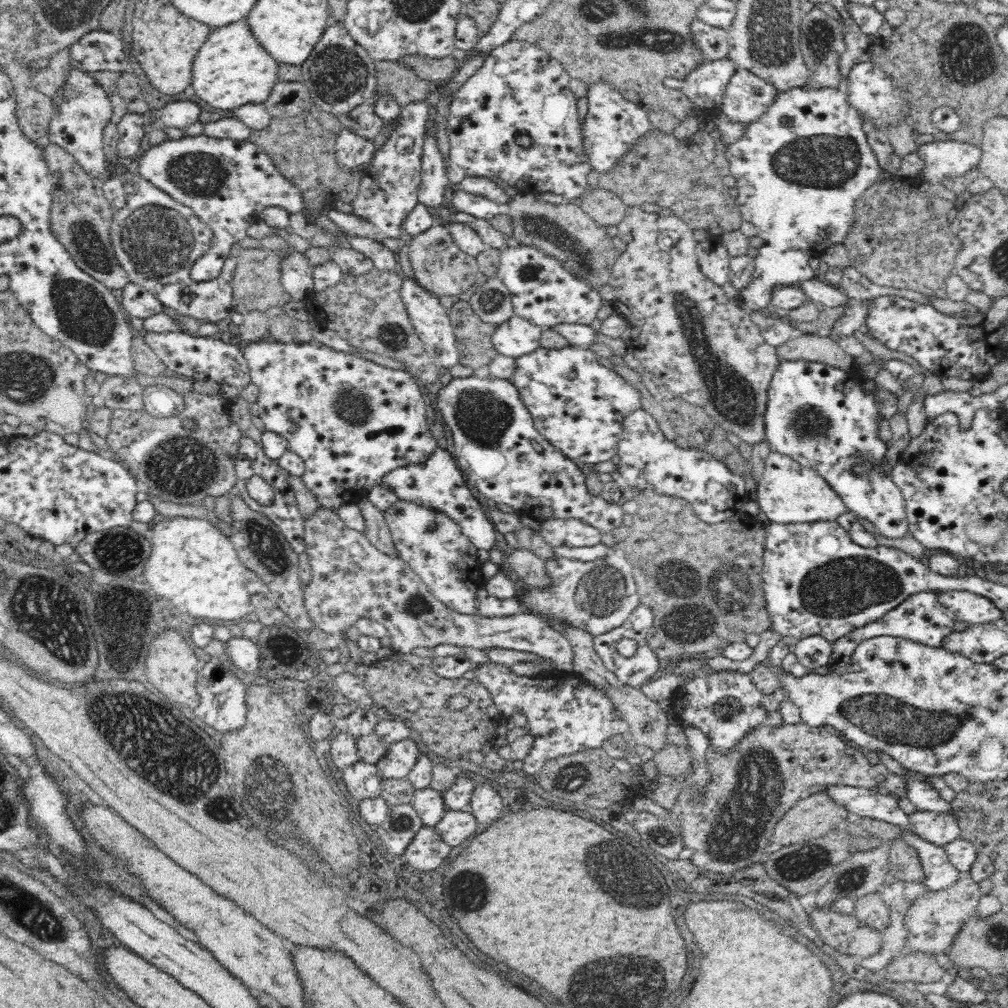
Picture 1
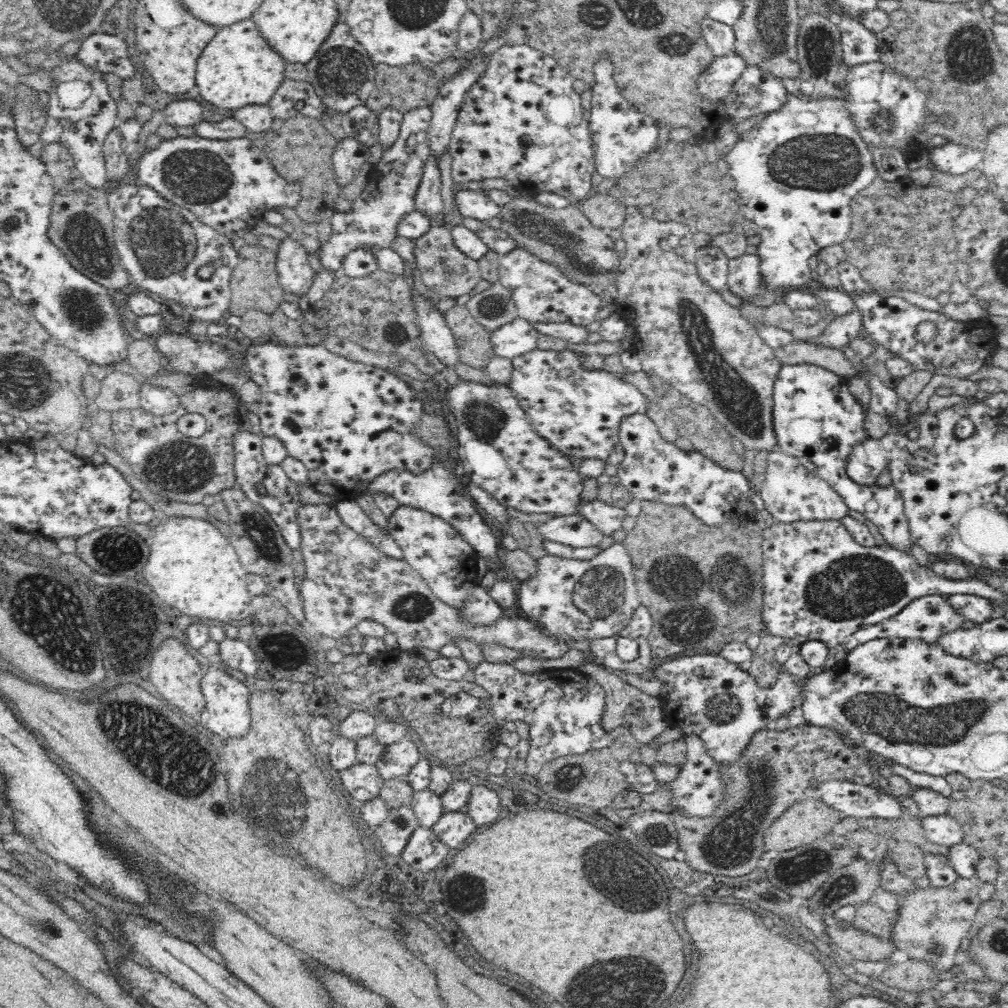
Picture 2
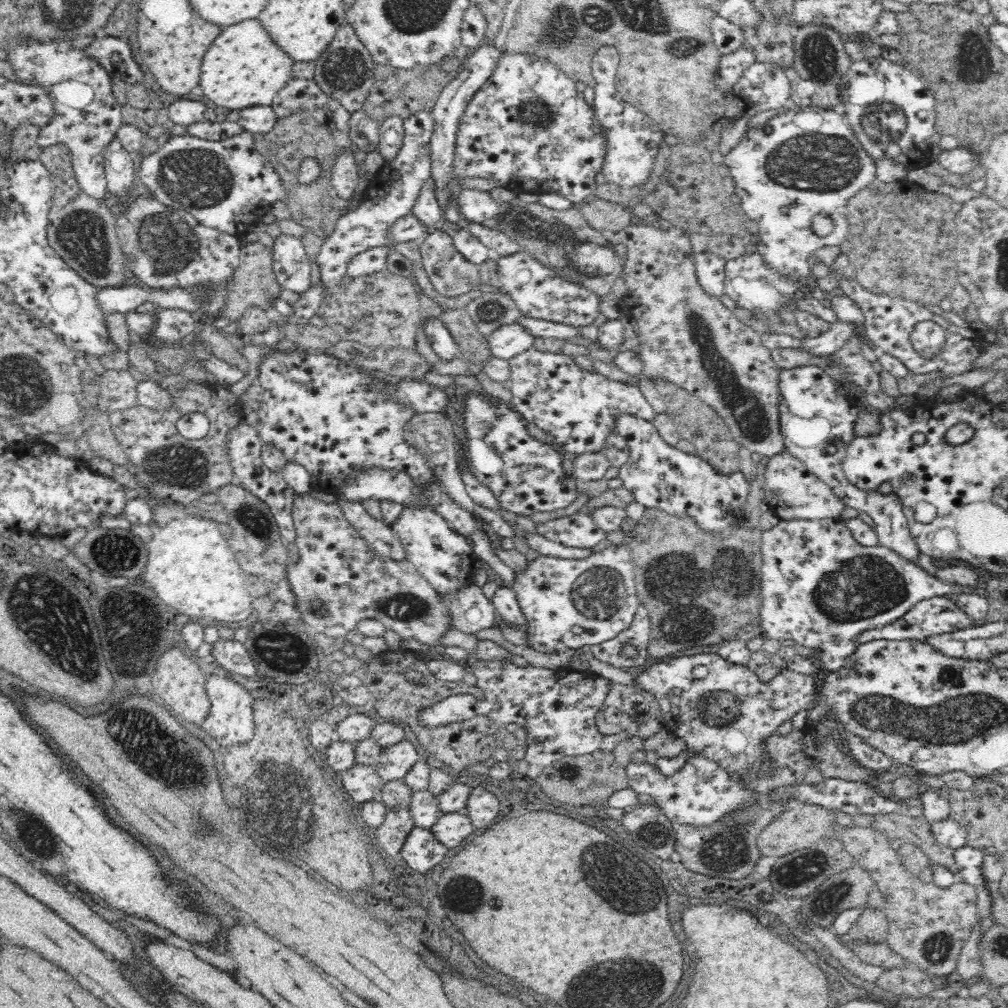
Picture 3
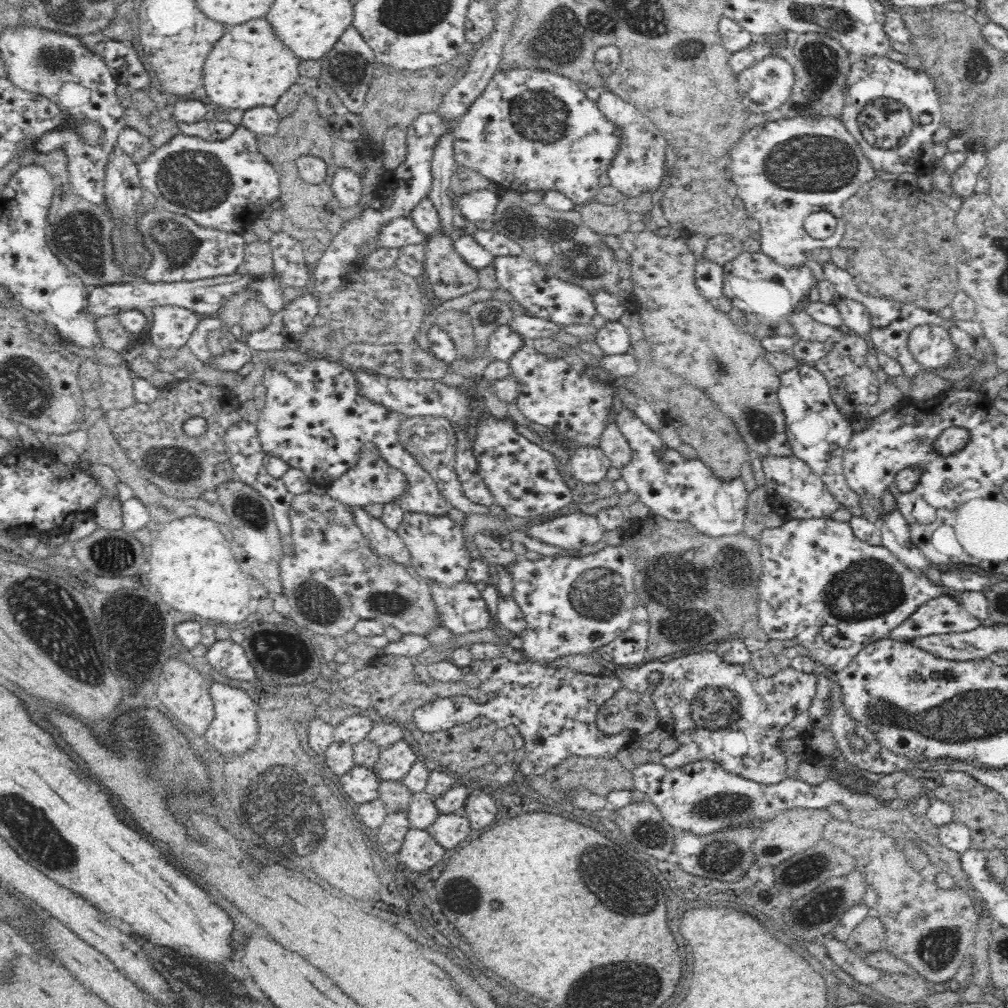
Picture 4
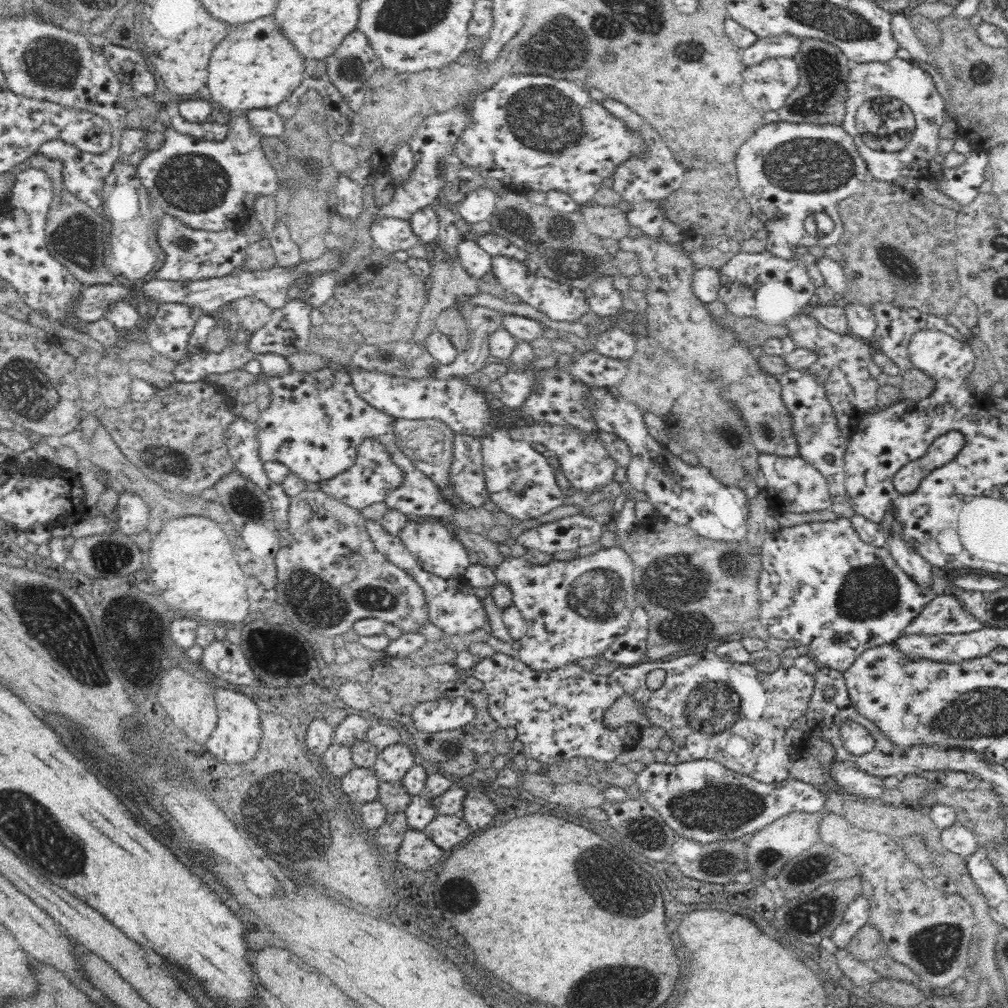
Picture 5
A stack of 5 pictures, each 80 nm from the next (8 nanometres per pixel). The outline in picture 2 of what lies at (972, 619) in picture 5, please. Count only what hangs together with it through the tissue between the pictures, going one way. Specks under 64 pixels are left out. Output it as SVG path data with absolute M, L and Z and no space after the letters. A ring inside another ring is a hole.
M926 595L914 599L904 610L877 625L862 627L851 634L845 642L845 647L851 652L862 643L877 638L888 639L918 639L927 643L934 643L942 634L962 628L965 618L948 602L945 595Z

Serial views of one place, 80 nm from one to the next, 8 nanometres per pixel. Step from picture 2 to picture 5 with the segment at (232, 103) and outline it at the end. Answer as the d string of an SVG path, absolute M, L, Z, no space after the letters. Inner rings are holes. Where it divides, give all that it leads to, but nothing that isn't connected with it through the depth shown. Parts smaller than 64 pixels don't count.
M272 16L254 20L242 26L228 26L228 38L224 38L210 58L208 88L214 102L230 110L272 108L286 100L302 82L302 74L308 74L309 62L298 54L296 46L280 32L280 26Z

